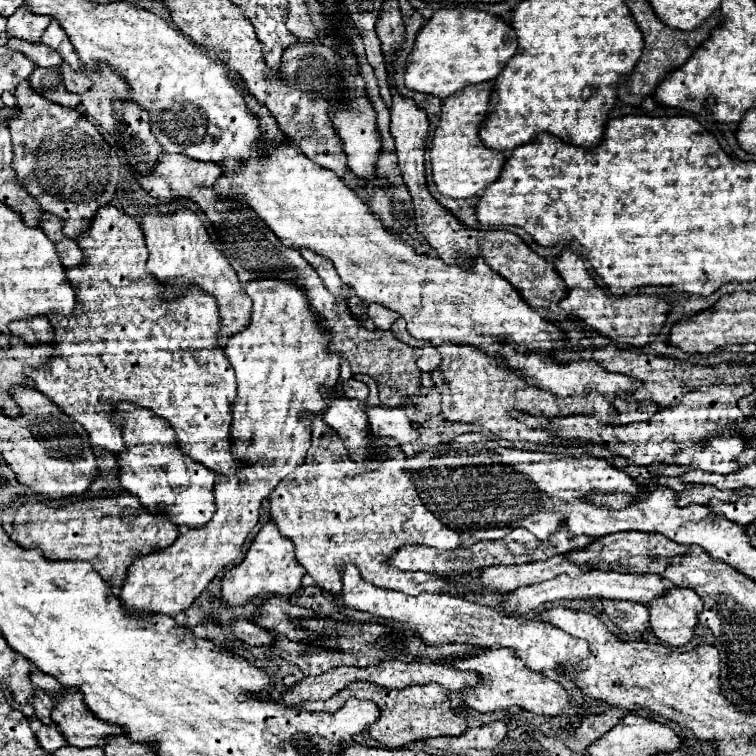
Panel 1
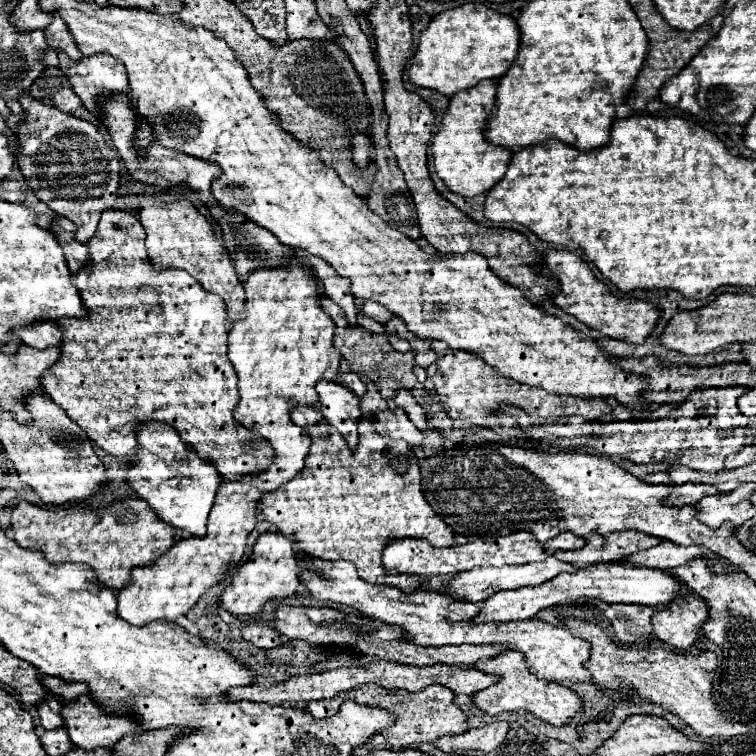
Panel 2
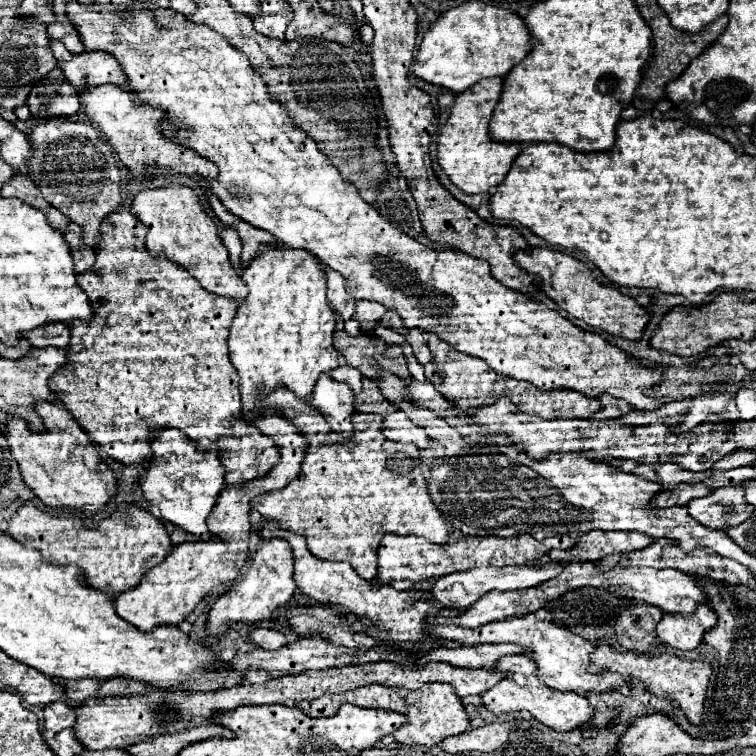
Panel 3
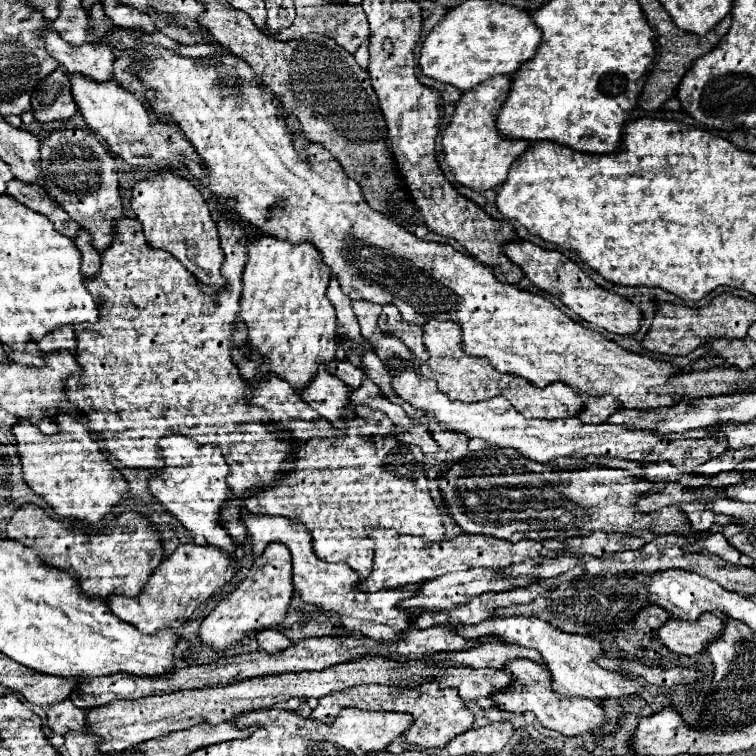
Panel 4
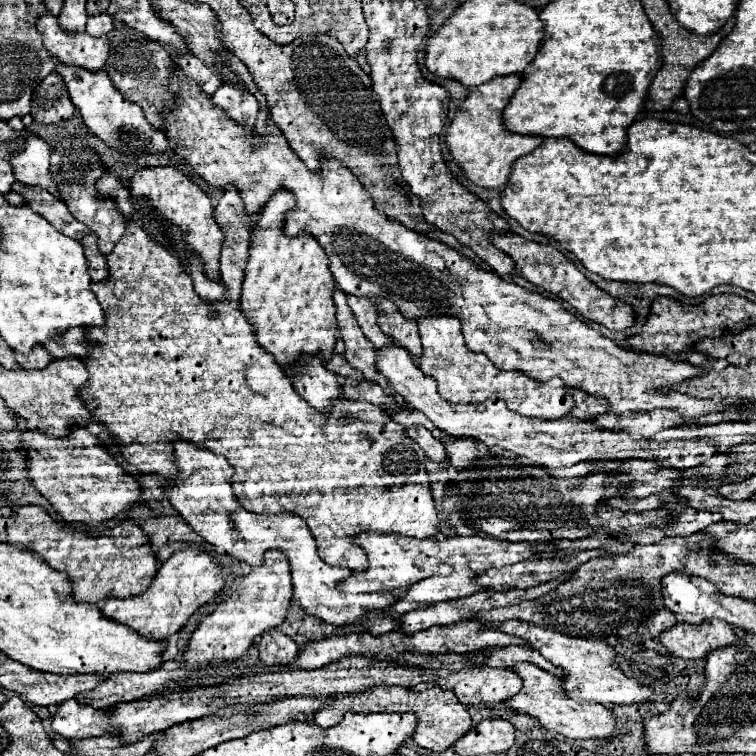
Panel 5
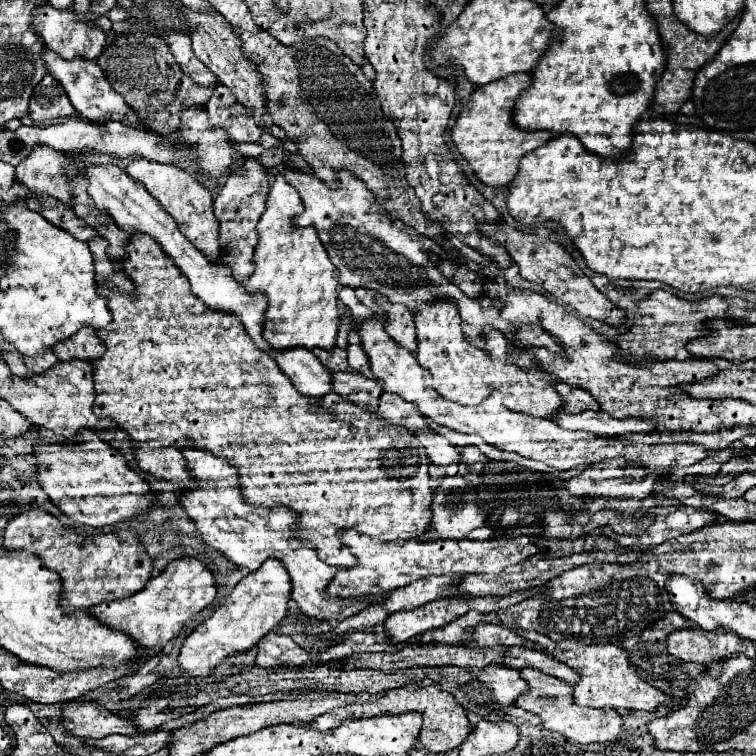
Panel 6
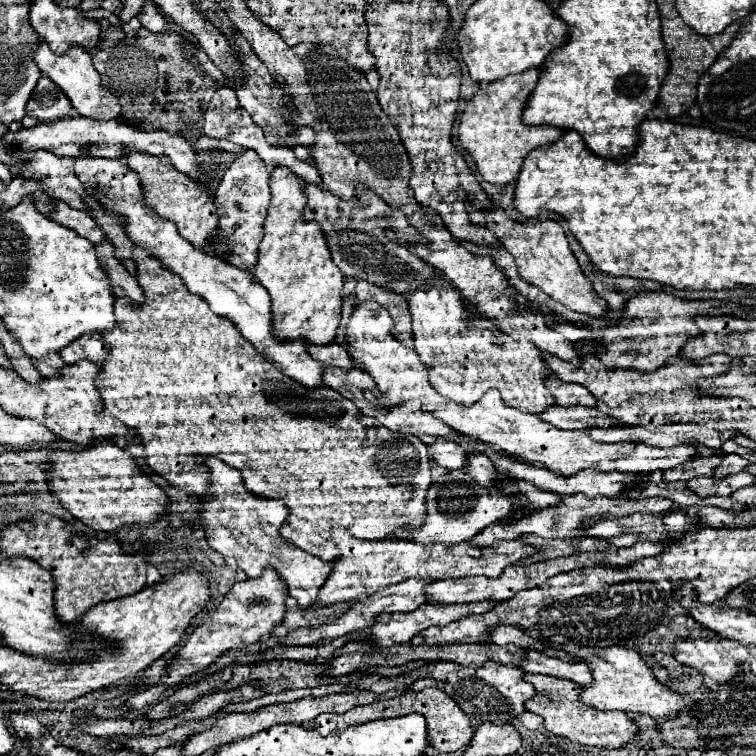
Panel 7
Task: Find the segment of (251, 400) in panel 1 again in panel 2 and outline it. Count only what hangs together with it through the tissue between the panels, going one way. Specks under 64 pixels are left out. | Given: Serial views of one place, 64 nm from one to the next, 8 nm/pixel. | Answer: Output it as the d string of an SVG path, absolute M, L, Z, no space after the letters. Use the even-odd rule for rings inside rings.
M302 264L256 270L244 282L244 290L248 316L228 332L228 358L236 368L240 392L234 420L252 432L260 432L260 438L272 446L274 460L256 476L224 480L220 484L216 492L218 506L210 512L210 530L204 538L182 538L156 564L132 570L132 580L118 592L118 614L134 626L154 620L176 622L212 584L224 578L224 570L244 562L246 538L258 522L256 508L260 496L292 480L304 468L310 436L292 422L292 408L318 404L316 384L320 380L334 382L338 376L340 352L332 346L336 326L318 306L320 280L312 278L312 270Z

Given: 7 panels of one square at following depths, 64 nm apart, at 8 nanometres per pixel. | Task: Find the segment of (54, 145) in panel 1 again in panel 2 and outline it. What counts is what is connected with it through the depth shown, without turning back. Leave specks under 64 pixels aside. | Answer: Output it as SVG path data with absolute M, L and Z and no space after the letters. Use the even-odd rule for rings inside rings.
M26 92L18 102L24 108L24 114L20 116L18 126L12 130L20 140L20 156L16 156L16 164L20 166L22 176L36 198L46 202L48 208L58 216L70 218L76 224L76 240L86 244L96 232L100 214L114 206L118 198L118 152L110 136L104 136L104 132L100 132L92 122L68 112L60 112L50 104L38 102Z

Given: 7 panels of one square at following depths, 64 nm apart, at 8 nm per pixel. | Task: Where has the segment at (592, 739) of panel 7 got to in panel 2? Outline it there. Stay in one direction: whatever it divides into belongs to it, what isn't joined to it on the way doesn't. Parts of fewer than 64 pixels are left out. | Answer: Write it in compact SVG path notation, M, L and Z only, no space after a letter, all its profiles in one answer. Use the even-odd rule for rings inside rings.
M504 650L498 656L492 658L482 658L476 664L472 664L472 668L478 668L480 672L486 674L496 674L498 682L486 690L480 690L476 694L472 694L472 700L476 704L476 708L480 708L482 712L488 714L498 714L498 712L506 712L506 710L528 710L538 718L548 720L554 726L564 726L568 722L570 716L574 716L576 712L582 710L582 700L576 692L572 692L566 686L560 684L552 684L546 680L538 680L528 666L524 664L524 658L520 652L516 650Z

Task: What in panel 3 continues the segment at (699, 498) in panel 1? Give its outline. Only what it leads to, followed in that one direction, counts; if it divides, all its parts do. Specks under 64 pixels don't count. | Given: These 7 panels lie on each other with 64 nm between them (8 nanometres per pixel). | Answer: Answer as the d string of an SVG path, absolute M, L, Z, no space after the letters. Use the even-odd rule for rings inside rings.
M678 484L676 488L672 490L666 490L666 492L660 492L652 504L654 506L686 506L690 500L694 498L702 498L706 494L710 494L712 488L708 488L706 484Z

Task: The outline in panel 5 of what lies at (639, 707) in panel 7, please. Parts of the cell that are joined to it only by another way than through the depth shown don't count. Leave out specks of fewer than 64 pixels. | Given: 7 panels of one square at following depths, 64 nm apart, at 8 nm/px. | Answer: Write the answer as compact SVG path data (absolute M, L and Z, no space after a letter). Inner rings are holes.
M506 620L504 624L492 624L492 628L518 636L528 642L530 648L538 650L546 660L550 660L556 668L562 670L562 688L576 702L598 702L598 704L632 704L644 702L652 696L652 688L638 684L628 678L616 662L614 650L604 640L588 640L564 636L560 632L552 632L548 628L540 628L536 624L524 624L520 620Z

